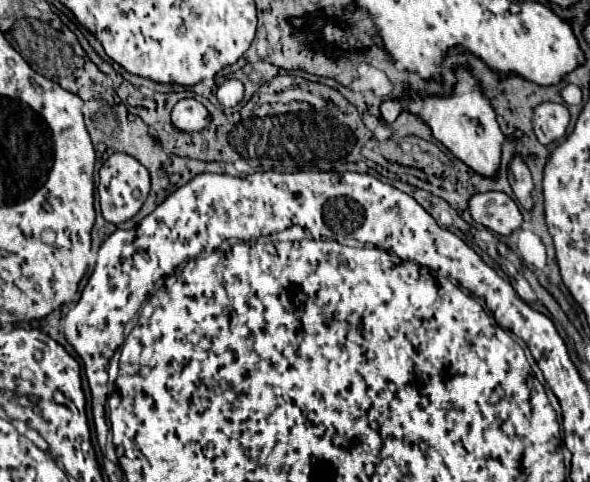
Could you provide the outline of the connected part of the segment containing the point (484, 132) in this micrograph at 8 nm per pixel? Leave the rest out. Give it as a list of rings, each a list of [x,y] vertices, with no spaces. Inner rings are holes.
[[[457,71],[459,83],[455,87],[455,93],[451,97],[417,97],[411,89],[405,93],[405,99],[401,101],[385,101],[381,105],[381,115],[387,125],[391,125],[397,115],[403,109],[411,109],[419,117],[423,117],[425,123],[431,125],[435,139],[439,139],[457,159],[471,161],[471,169],[481,177],[495,177],[501,165],[501,143],[505,141],[505,135],[501,133],[495,113],[489,105],[489,101],[483,97],[483,93],[477,91],[477,81],[471,77],[469,71]]]

